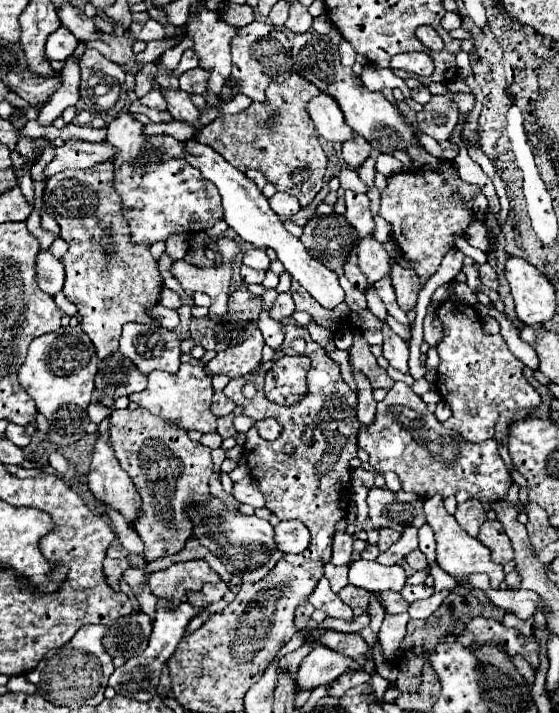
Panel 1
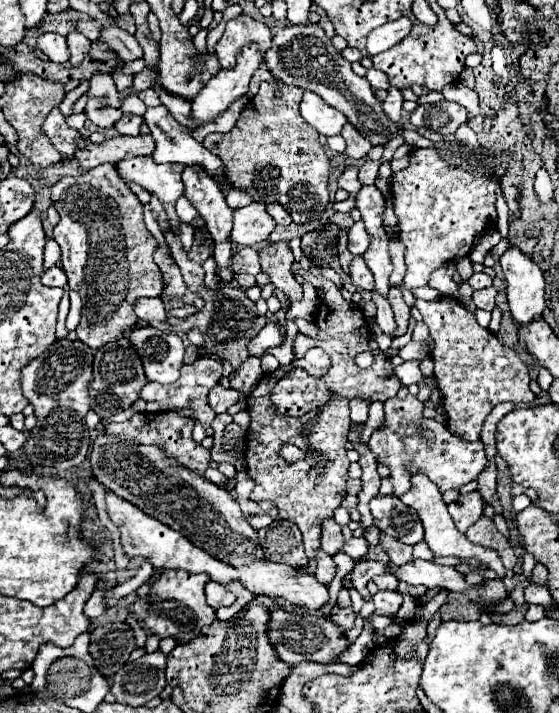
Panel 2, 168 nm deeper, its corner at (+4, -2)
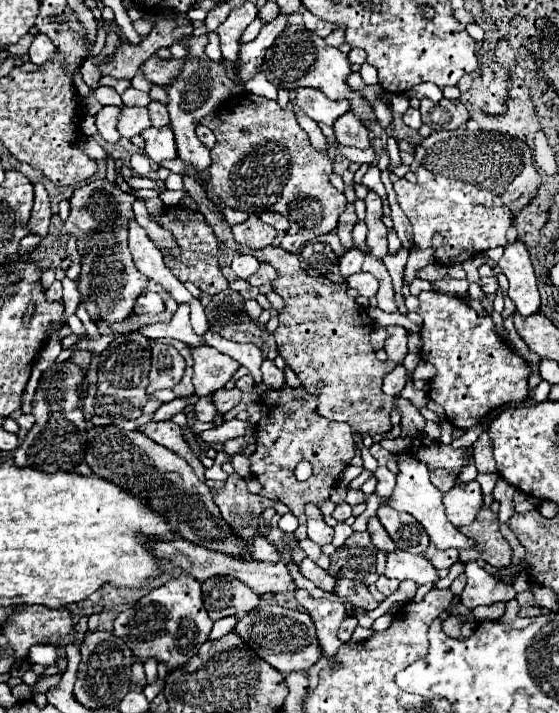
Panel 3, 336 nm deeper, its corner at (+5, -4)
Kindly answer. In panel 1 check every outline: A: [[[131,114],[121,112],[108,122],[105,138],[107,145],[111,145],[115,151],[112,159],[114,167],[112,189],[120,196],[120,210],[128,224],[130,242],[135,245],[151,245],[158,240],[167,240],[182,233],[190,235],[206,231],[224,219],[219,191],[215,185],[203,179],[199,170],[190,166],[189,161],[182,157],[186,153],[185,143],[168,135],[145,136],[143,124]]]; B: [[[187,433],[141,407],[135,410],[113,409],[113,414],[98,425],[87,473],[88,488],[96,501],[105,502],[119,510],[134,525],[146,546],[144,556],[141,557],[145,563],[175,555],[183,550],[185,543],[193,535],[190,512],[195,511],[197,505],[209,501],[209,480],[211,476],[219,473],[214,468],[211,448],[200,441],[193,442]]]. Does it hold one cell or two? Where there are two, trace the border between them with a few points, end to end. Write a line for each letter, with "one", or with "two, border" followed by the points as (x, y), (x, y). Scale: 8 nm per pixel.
A: one
B: two, border (110, 417), (110, 445), (118, 464), (128, 475), (139, 497), (133, 524)

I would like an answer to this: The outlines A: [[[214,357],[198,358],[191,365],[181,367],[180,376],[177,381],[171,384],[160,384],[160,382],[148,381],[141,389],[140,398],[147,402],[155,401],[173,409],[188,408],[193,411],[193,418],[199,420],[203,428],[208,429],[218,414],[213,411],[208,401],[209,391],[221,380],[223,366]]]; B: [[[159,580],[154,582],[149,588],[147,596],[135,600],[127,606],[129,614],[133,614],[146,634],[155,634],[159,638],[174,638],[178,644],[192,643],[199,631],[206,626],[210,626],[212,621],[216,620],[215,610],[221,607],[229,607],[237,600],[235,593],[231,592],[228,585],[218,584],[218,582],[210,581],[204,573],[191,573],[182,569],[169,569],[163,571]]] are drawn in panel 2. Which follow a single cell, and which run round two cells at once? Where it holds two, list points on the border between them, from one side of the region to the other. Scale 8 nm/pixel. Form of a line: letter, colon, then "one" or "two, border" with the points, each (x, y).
A: one
B: two, border (209, 580), (204, 585), (203, 591), (206, 603), (214, 610)

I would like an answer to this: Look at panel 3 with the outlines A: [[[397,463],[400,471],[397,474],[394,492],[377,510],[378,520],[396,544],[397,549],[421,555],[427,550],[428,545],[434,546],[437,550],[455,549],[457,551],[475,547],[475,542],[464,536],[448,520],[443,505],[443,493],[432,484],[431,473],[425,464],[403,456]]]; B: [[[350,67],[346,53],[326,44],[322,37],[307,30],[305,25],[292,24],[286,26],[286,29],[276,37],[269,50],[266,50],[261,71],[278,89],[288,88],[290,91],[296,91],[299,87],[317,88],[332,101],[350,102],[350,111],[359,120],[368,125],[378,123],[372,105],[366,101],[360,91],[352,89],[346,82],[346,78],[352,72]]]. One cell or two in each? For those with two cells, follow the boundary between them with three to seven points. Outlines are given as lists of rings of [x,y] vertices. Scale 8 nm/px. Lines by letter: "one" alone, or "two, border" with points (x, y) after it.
A: two, border (385, 502), (395, 509), (409, 513), (427, 533), (429, 544)
B: one

